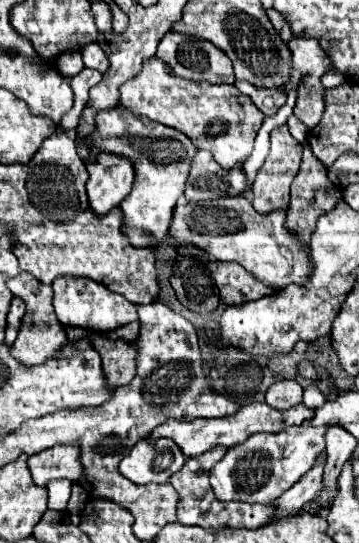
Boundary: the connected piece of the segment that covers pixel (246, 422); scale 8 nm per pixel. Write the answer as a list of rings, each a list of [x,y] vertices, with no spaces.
[[[265,402],[259,404],[249,404],[239,408],[233,415],[223,416],[221,418],[199,418],[199,420],[191,420],[191,422],[183,422],[183,420],[169,420],[161,426],[157,426],[147,440],[155,440],[155,438],[171,438],[185,456],[199,456],[215,446],[235,446],[243,440],[247,440],[249,436],[257,434],[257,432],[281,432],[285,428],[285,420],[283,420],[283,412],[271,408]]]

